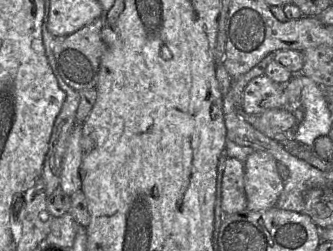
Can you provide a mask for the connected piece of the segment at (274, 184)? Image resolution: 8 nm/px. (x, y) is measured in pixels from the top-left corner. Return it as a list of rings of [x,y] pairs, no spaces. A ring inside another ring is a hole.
[[[254,150],[244,162],[244,188],[247,210],[262,211],[274,207],[284,188],[276,159],[269,153]]]

